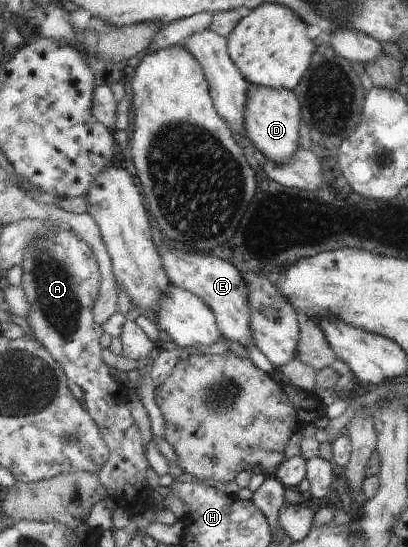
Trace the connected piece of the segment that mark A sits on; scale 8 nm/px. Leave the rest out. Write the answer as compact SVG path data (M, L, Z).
M72 228L61 229L51 237L43 237L31 243L22 258L22 288L31 303L31 315L26 320L29 329L61 364L70 383L74 382L82 388L89 413L100 427L101 435L111 451L109 461L98 472L100 481L108 495L113 495L118 507L128 513L130 509L135 513L141 512L148 508L154 491L147 481L147 471L151 464L147 459L143 435L129 407L131 389L111 377L111 368L101 357L99 339L104 327L94 318L103 283L99 261L93 249Z

